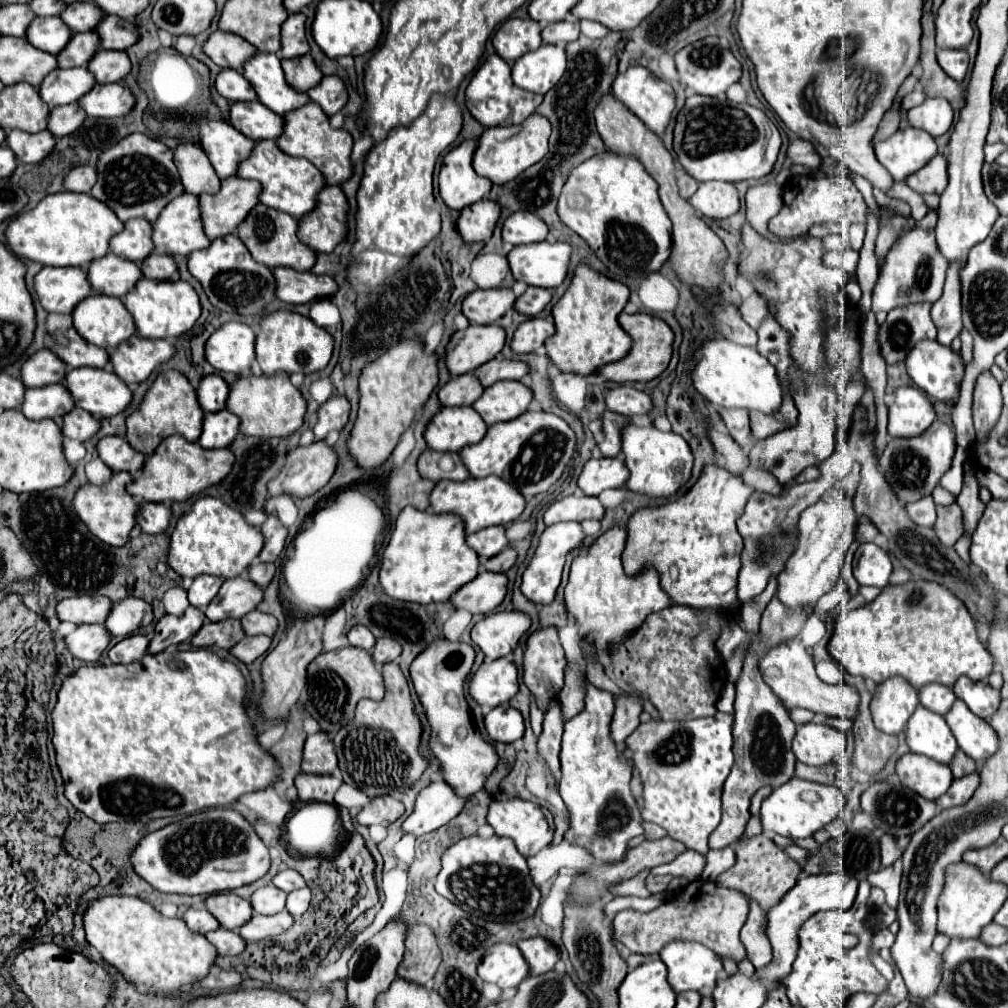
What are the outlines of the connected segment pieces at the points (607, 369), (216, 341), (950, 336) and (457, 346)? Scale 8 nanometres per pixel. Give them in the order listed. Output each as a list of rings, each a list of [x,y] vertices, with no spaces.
[[[621,313],[619,315],[619,325],[633,339],[633,347],[631,347],[631,351],[623,359],[599,367],[595,371],[595,375],[601,375],[601,377],[605,377],[609,381],[615,381],[615,383],[651,381],[651,379],[659,377],[667,369],[669,359],[671,359],[671,351],[673,351],[671,349],[671,345],[673,345],[673,331],[669,329],[669,325],[663,319],[659,319],[655,315],[649,315],[649,313],[635,313],[635,315]]]
[[[227,321],[205,343],[207,361],[235,375],[247,373],[255,359],[255,333],[241,321]]]
[[[947,269],[947,279],[943,295],[931,307],[931,317],[937,325],[937,341],[941,345],[951,345],[951,341],[961,333],[961,289],[959,289],[959,271]]]
[[[469,325],[465,331],[455,331],[445,349],[445,365],[453,377],[475,371],[479,365],[491,361],[505,345],[505,331],[499,325]]]

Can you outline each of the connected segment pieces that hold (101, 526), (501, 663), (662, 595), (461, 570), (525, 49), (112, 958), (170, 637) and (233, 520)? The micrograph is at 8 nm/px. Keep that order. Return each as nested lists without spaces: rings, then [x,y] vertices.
[[[125,471],[121,473],[113,473],[111,479],[105,485],[81,485],[73,497],[73,509],[77,513],[77,517],[87,525],[87,529],[99,537],[101,541],[105,541],[107,545],[115,545],[121,547],[125,545],[125,541],[129,539],[129,531],[135,525],[135,513],[139,509],[139,505],[135,503],[135,499],[127,493],[125,485],[131,481],[133,477]]]
[[[507,657],[483,661],[469,681],[469,695],[487,707],[497,707],[511,701],[519,691],[517,667]]]
[[[613,525],[601,537],[593,541],[587,553],[579,553],[569,571],[569,583],[565,587],[565,603],[569,615],[573,615],[581,627],[581,637],[593,637],[597,649],[609,649],[613,641],[619,641],[631,629],[637,629],[649,613],[671,607],[671,597],[659,585],[659,573],[655,567],[645,567],[637,575],[627,575],[621,565],[621,553],[625,549],[627,527]]]
[[[403,509],[381,557],[379,583],[393,599],[427,605],[449,601],[449,597],[459,587],[475,579],[477,573],[477,553],[465,545],[465,529],[457,517],[437,517],[435,513]]]
[[[507,19],[493,35],[493,47],[507,63],[541,47],[541,27],[533,19]]]
[[[105,895],[105,897],[91,899],[83,913],[83,927],[85,927],[87,941],[103,955],[103,961],[115,967],[127,981],[135,983],[137,991],[143,993],[187,991],[197,979],[209,973],[217,957],[209,941],[205,941],[205,935],[193,933],[183,919],[163,917],[159,911],[153,909],[153,905],[133,895]]]
[[[187,607],[183,615],[163,615],[155,625],[155,635],[147,647],[147,653],[159,653],[169,645],[177,645],[193,637],[205,621],[205,615],[197,607]]]
[[[199,497],[191,509],[177,519],[177,525],[171,533],[167,561],[169,567],[173,567],[181,577],[197,577],[201,573],[237,577],[245,573],[261,549],[261,531],[253,525],[247,525],[239,511],[225,505],[219,497]]]

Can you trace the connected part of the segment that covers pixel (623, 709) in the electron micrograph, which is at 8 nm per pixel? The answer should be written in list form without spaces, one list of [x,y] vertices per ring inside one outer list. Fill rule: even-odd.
[[[621,697],[615,701],[615,715],[611,721],[611,739],[623,747],[625,739],[639,727],[641,705],[635,697]]]

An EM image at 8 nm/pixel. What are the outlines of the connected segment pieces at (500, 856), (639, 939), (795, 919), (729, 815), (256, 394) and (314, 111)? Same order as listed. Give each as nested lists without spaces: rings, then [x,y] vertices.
[[[465,837],[445,849],[445,853],[441,855],[441,863],[443,869],[437,875],[435,891],[455,905],[461,905],[461,909],[465,909],[467,913],[485,917],[487,921],[507,923],[527,919],[539,907],[541,895],[529,875],[525,857],[517,853],[513,841],[505,837]]]
[[[697,879],[689,883],[677,899],[663,903],[655,911],[619,911],[613,921],[613,941],[627,947],[631,953],[641,955],[655,955],[671,941],[697,941],[719,955],[741,961],[745,957],[745,947],[739,939],[739,931],[747,921],[747,913],[749,903],[743,893],[733,889],[721,889],[717,883]]]
[[[829,873],[829,875],[801,875],[795,883],[793,889],[785,893],[785,897],[767,913],[769,925],[767,925],[767,935],[773,947],[773,961],[757,973],[761,981],[767,985],[775,985],[785,973],[789,973],[795,957],[797,957],[797,933],[801,925],[817,911],[827,911],[827,909],[851,909],[853,901],[857,895],[857,879],[853,879],[849,873]]]
[[[749,655],[743,663],[743,673],[737,685],[737,699],[735,699],[735,723],[733,723],[733,755],[735,765],[725,781],[723,787],[723,819],[721,825],[709,837],[709,849],[725,849],[737,841],[747,821],[751,819],[749,801],[753,793],[763,787],[779,787],[793,777],[795,769],[795,755],[791,751],[791,741],[795,737],[795,723],[781,703],[781,699],[767,687],[759,669],[757,657]]]
[[[287,373],[237,377],[227,399],[227,411],[235,413],[241,419],[239,431],[243,435],[257,435],[257,437],[287,437],[289,433],[293,433],[303,425],[305,407],[307,407],[305,399],[301,397],[299,389],[291,385]]]
[[[309,101],[307,105],[285,113],[283,119],[285,119],[285,127],[281,137],[277,139],[277,145],[283,153],[309,159],[323,173],[327,185],[341,185],[351,177],[353,167],[349,155],[353,147],[353,137],[345,129],[333,129],[329,125],[329,117],[323,113],[323,109],[317,103]]]

